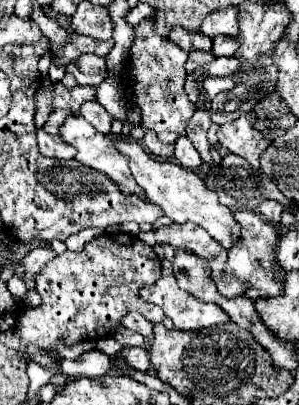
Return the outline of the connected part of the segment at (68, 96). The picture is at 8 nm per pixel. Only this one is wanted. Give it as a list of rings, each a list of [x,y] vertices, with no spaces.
[[[62,82],[54,84],[52,90],[52,102],[50,102],[50,116],[44,124],[44,130],[52,136],[58,136],[60,126],[64,124],[66,116],[70,114],[80,114],[80,106],[86,100],[96,100],[96,86],[76,86],[76,88],[66,88]]]

